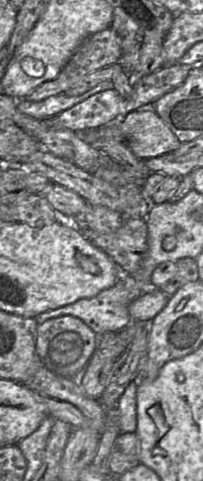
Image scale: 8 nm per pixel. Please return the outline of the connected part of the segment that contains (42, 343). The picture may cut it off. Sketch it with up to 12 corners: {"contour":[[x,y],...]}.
{"contour":[[71,315],[38,324],[36,353],[80,380],[97,334]]}

